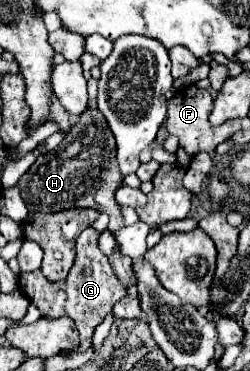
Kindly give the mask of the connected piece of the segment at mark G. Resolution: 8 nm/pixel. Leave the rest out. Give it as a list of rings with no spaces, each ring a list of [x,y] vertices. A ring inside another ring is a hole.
[[[85,228],[79,234],[75,264],[73,264],[69,276],[61,282],[49,282],[39,270],[19,274],[19,290],[23,290],[23,294],[27,294],[27,298],[39,308],[41,316],[47,316],[47,318],[69,316],[77,322],[77,330],[81,336],[81,344],[77,348],[79,352],[85,352],[91,346],[93,330],[113,310],[115,302],[127,294],[125,286],[115,278],[115,272],[113,272],[107,256],[103,256],[103,252],[99,250],[97,238],[99,238],[99,232],[95,228]]]

